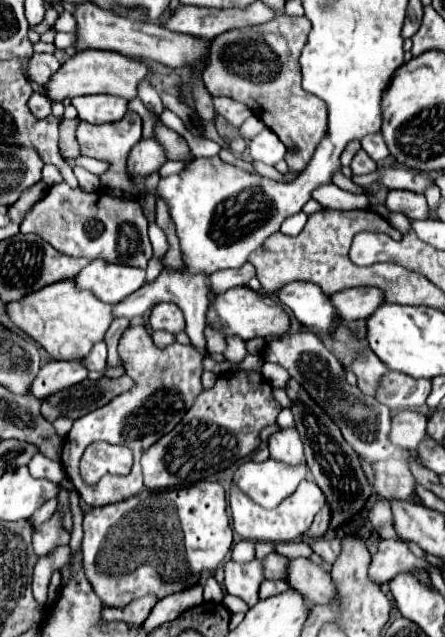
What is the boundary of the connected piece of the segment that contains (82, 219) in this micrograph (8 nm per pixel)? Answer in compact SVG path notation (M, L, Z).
M66 182L48 188L46 196L26 214L20 232L34 232L68 256L102 258L112 264L140 268L146 268L152 258L148 220L138 200L114 198L102 190L86 194L82 188L70 188Z

